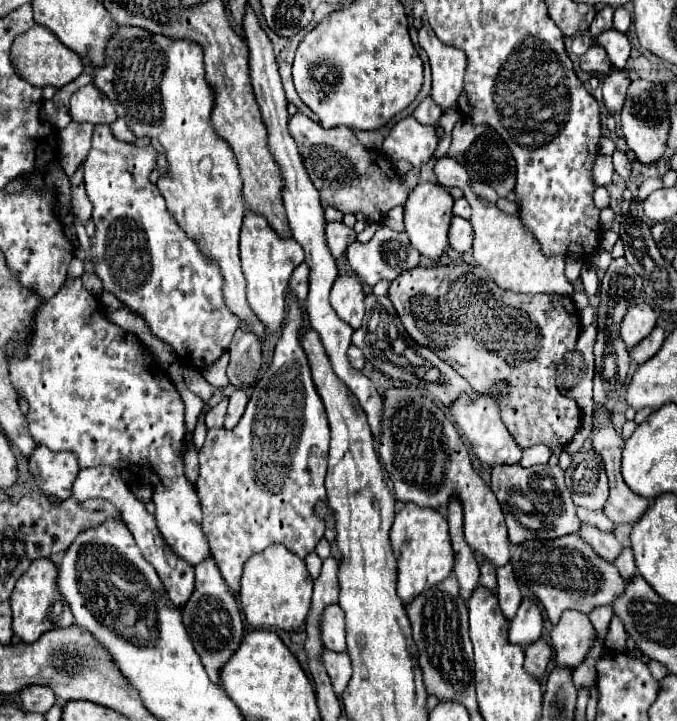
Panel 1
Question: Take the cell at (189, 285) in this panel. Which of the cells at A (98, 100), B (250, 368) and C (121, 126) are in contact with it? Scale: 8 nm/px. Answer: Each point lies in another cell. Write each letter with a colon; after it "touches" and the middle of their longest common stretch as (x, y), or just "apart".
A: touches (101, 124)
B: touches (231, 339)
C: touches (118, 138)

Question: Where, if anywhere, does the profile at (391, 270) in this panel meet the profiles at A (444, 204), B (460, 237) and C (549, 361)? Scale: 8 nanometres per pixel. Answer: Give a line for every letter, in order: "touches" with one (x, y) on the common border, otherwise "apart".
A: touches (411, 245)
B: apart
C: touches (404, 272)

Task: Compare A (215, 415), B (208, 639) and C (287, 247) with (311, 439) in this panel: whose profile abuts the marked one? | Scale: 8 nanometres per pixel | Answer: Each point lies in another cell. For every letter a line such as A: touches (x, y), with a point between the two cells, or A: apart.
A: touches (216, 429)
B: touches (221, 573)
C: touches (285, 317)

